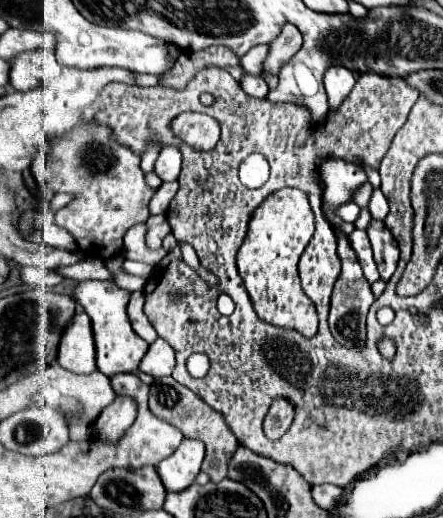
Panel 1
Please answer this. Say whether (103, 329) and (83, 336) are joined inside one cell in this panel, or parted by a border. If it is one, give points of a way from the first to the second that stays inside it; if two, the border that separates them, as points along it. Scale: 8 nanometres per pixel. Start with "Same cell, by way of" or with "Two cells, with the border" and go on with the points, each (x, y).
Two cells, with the border (85, 312), (86, 314), (88, 314), (90, 320), (92, 321), (92, 330), (94, 331), (94, 340), (96, 343), (97, 369)

